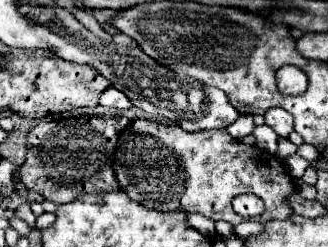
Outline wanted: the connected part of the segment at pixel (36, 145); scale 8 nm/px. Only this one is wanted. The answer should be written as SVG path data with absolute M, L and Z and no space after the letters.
M81 115L69 119L49 119L33 127L27 135L27 157L21 167L21 181L57 205L77 199L83 193L119 191L115 179L115 149L121 133L131 127L127 117Z

